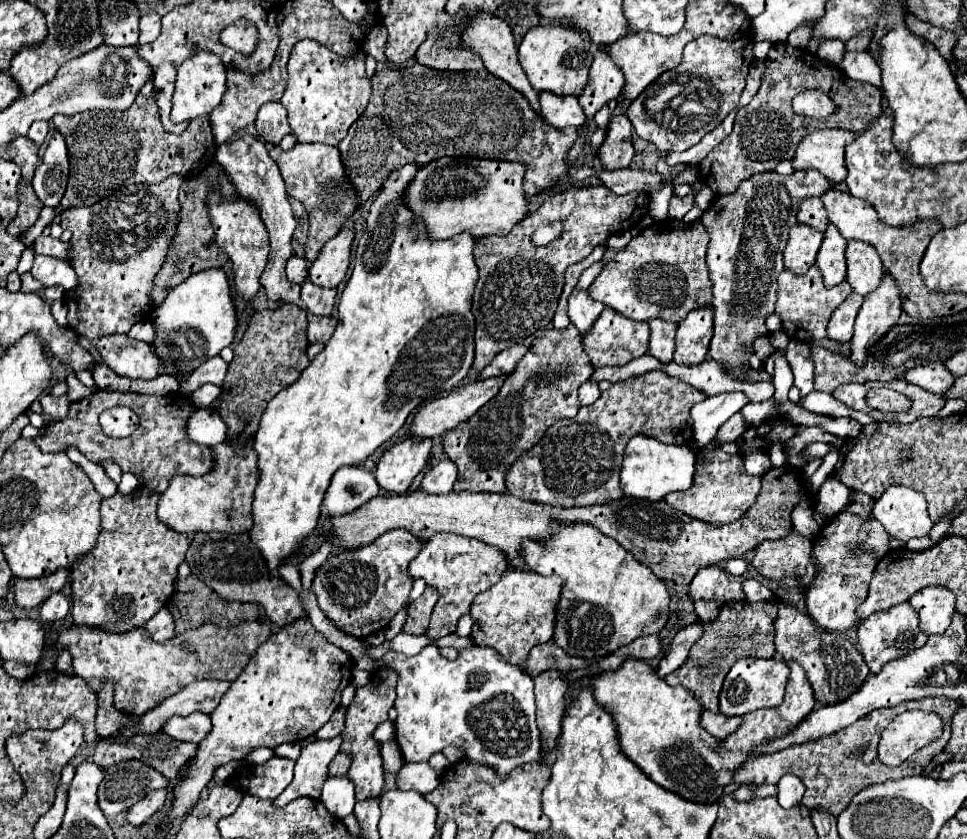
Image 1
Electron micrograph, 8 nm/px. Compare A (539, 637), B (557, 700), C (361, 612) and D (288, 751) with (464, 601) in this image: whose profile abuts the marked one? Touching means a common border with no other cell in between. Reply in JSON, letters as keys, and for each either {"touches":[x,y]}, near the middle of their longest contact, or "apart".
{"A":{"touches":[486,589]},"B":"apart","C":{"touches":[411,560]},"D":"apart"}

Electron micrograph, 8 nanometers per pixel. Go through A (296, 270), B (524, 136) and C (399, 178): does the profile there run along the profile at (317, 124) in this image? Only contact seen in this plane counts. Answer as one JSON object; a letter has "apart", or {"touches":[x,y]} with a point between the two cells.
{"A":"apart","B":{"touches":[363,110]},"C":"apart"}

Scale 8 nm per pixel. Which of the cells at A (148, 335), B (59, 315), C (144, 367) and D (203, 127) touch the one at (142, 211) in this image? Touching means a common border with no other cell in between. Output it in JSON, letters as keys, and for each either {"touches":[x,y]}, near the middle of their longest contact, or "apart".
{"A":{"touches":[135,323]},"B":{"touches":[67,312]},"C":{"touches":[110,335]},"D":{"touches":[104,197]}}

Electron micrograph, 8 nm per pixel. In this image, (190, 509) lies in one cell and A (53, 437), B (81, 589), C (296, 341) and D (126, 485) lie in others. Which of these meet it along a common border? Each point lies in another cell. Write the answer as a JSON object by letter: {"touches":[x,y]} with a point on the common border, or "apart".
{"A":{"touches":[192,475]},"B":{"touches":[166,523]},"C":{"touches":[237,448]},"D":"apart"}

